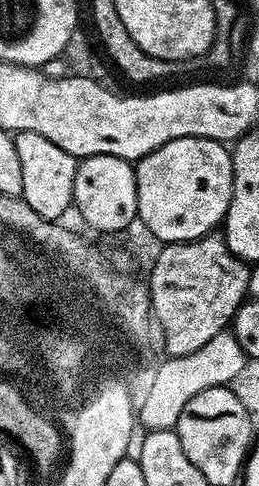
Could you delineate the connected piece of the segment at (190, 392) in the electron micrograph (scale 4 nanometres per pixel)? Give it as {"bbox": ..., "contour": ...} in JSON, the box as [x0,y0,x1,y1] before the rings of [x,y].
{"bbox":[137,338,243,430],"contour":[[[216,338],[205,342],[205,346],[201,346],[201,350],[193,354],[164,359],[164,364],[154,369],[156,377],[149,395],[144,404],[137,408],[138,423],[143,424],[147,430],[174,429],[189,398],[197,398],[197,394],[210,388],[230,385],[231,380],[237,378],[237,373],[241,371],[243,360],[223,360],[221,341],[222,339]]]}

